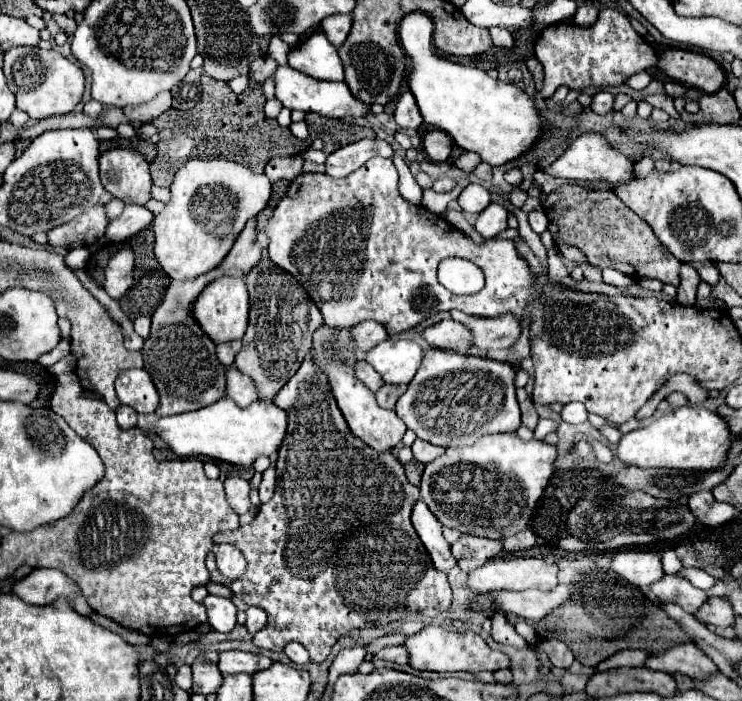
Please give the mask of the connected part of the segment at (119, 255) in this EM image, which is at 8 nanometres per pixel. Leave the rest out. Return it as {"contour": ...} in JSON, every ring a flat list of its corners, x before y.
{"contour":[[122,248,122,252,116,252,108,266,106,266,106,282,104,282,104,290,114,298,120,300,126,290,134,284,132,278,132,270,134,270,134,252,130,248]]}

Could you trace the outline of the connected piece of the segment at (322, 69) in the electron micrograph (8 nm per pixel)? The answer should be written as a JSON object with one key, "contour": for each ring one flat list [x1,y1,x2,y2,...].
{"contour":[[320,30,288,52,288,64,316,80,344,80,340,56]]}

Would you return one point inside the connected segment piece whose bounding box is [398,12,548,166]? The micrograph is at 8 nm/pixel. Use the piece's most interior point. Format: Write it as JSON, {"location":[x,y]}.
{"location":[495,119]}

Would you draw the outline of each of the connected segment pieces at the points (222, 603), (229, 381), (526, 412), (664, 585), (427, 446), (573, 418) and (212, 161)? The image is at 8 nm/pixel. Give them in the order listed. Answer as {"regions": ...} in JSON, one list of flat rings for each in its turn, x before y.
{"regions":[[[212,596,204,598,204,606,208,610,208,622,218,632,230,632,236,626,236,606,230,598]],[[236,368,226,370,226,396,230,400,234,400,238,406,246,406,246,404,258,400,254,382,250,380,250,376,238,372]],[[518,388,516,394,518,394,520,410,522,410,522,424,526,424,530,430,534,430,536,424,538,424,538,414,536,414,534,402,530,400,530,396,528,396,528,392,524,388]],[[664,576,662,580,654,582,650,586,652,598,660,602,672,602,682,606,686,612,696,612,706,602,706,592,700,588,694,588,686,578,682,576]],[[416,440,412,444,412,452,414,452,414,458,422,464,428,464,432,460,436,460,438,456,444,454,444,448,442,446,432,446,430,442,422,442,422,440]],[[570,402,566,406,562,406,560,410,560,418,568,424,582,424,588,420,588,412,584,408,584,404,578,404,578,402]],[[192,158,188,160,174,176,170,186,172,200,164,206,160,214,156,214,152,222,152,230,156,236,154,256,160,268,174,280,194,280,212,268,216,268,226,254,230,252,234,240,242,232,244,224,266,208,272,192,272,184,264,174,254,174,246,166,238,162,230,162,224,158]]]}

